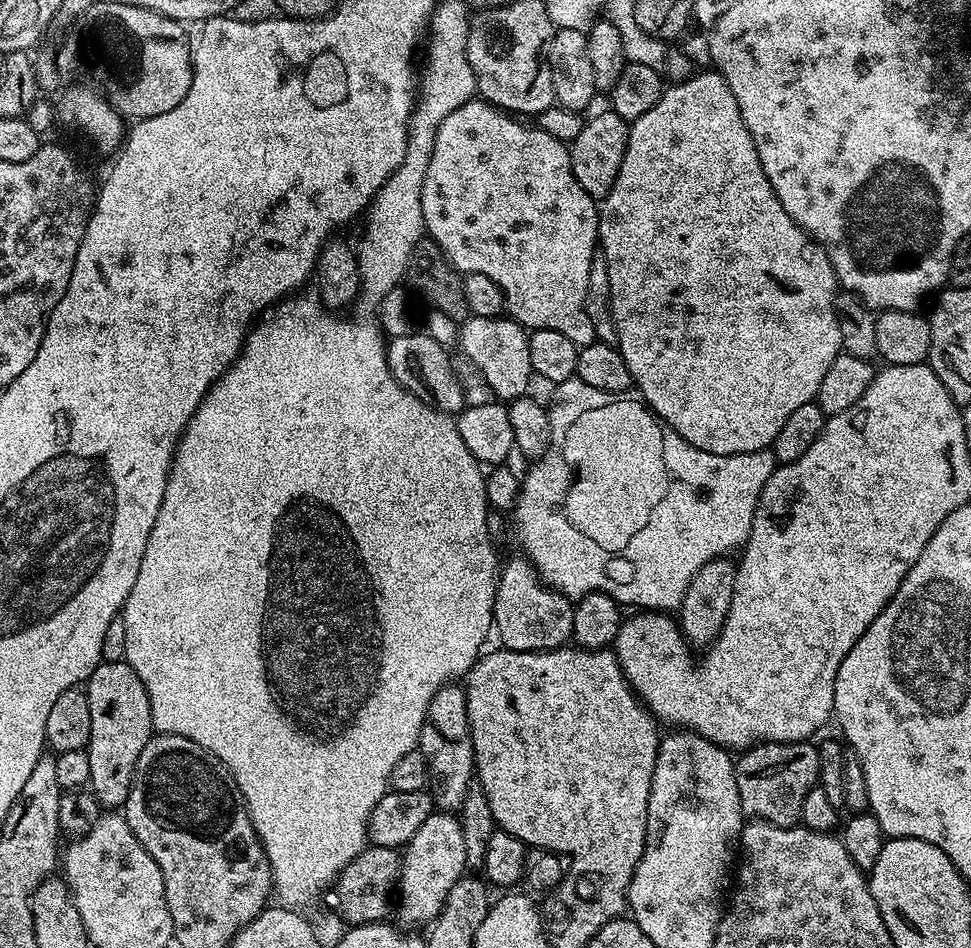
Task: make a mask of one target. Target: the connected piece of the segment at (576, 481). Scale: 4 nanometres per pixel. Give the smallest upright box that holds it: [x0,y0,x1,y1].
[514,378,778,613]

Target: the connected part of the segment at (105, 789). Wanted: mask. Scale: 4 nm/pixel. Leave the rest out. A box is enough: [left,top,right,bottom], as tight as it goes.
[86,662,154,810]

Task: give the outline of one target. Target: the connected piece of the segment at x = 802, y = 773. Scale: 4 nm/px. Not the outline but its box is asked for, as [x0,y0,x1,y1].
[736,742,820,828]

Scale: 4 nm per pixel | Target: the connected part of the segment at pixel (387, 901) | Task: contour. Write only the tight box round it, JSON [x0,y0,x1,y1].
[332,844,402,926]

